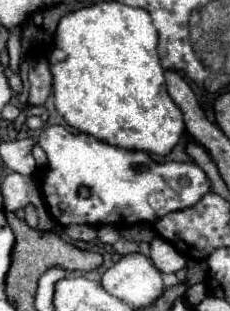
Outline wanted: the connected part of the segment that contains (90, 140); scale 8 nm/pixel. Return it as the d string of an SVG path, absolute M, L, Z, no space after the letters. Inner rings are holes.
M51 125L39 135L39 145L43 147L47 155L47 167L37 171L41 179L41 193L45 199L45 207L49 215L59 223L59 225L91 225L91 227L101 227L101 225L115 225L116 228L134 225L139 221L153 223L155 219L167 215L167 211L177 211L183 207L195 205L207 191L211 191L211 183L203 169L189 161L189 163L177 163L177 161L167 161L159 165L157 161L151 159L147 151L133 151L133 149L123 149L109 145L105 141L95 139L93 135L87 133L71 133L63 125ZM79 187L89 189L89 197L79 195Z

